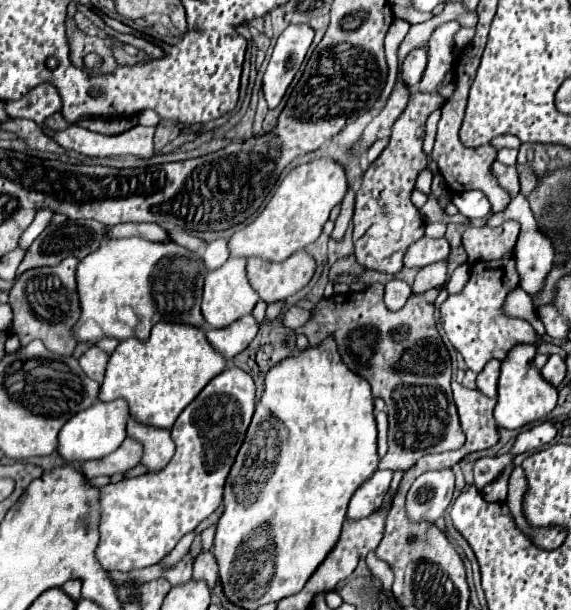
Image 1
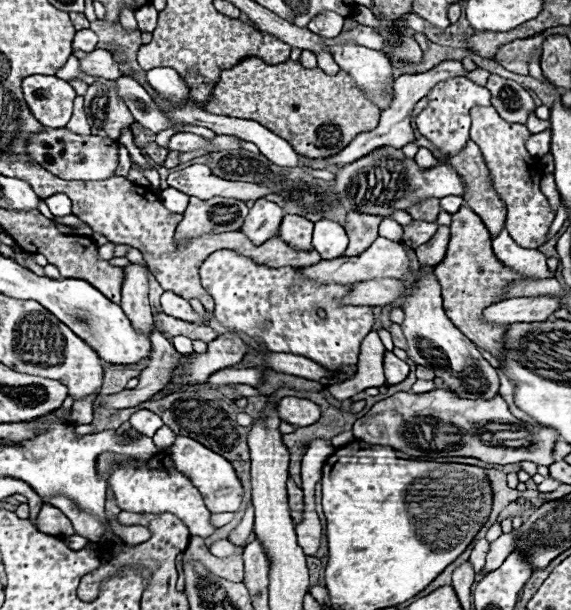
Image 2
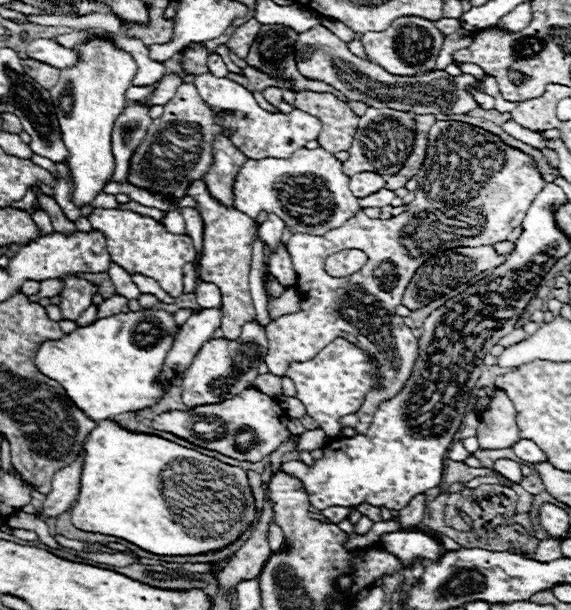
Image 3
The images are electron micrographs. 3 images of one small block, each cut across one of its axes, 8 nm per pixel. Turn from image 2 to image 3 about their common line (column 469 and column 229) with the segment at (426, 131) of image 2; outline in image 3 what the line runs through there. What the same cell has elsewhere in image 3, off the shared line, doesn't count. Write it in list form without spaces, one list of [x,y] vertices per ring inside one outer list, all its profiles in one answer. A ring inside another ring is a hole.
[[[210,72],[196,76],[194,80],[200,96],[204,98],[204,102],[208,102],[208,106],[216,112],[228,110],[230,113],[228,119],[215,119],[216,122],[230,131],[230,142],[250,160],[262,160],[262,158],[290,158],[296,150],[304,148],[308,142],[316,140],[320,130],[322,130],[322,122],[314,116],[310,116],[304,110],[294,108],[292,112],[284,114],[280,110],[268,112],[264,108],[258,106],[258,102],[254,100],[252,92],[246,90],[244,86],[232,82],[230,78],[216,78]]]

